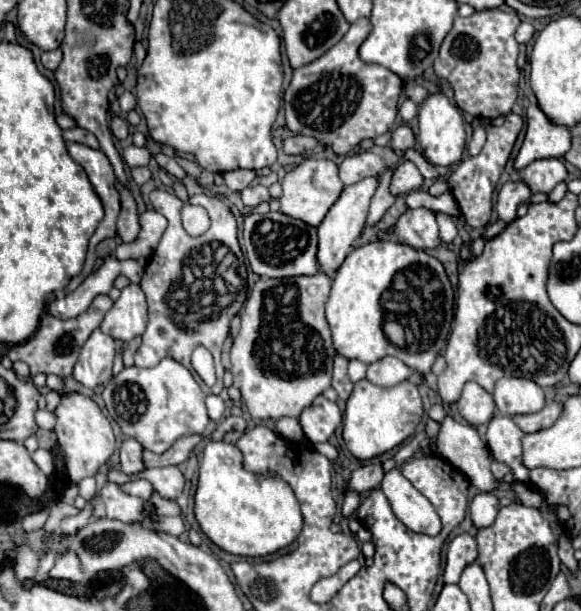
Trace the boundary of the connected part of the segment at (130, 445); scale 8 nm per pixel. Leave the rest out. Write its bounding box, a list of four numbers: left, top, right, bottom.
[121,439,143,475]

